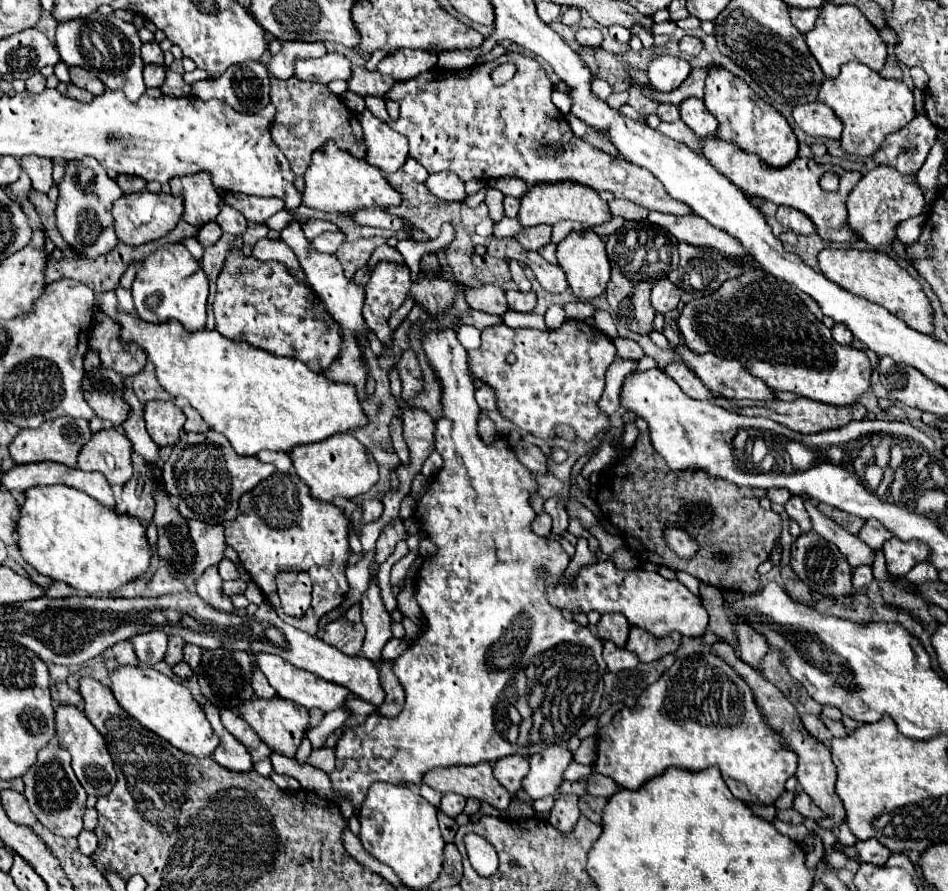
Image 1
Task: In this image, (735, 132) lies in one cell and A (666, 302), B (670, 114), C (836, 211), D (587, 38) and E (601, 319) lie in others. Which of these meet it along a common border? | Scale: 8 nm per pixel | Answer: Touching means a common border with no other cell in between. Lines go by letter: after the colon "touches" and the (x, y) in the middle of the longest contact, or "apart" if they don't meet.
A: apart
B: apart
C: touches (753, 153)
D: apart
E: apart

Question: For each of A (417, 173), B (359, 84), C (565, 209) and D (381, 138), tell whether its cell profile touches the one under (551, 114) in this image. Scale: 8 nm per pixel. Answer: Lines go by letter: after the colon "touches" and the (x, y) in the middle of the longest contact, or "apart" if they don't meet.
A: touches (420, 164)
B: touches (380, 95)
C: touches (566, 182)
D: touches (391, 128)

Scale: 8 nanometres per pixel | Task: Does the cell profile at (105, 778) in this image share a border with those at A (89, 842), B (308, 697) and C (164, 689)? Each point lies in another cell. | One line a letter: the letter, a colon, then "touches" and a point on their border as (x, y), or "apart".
A: apart
B: apart
C: apart

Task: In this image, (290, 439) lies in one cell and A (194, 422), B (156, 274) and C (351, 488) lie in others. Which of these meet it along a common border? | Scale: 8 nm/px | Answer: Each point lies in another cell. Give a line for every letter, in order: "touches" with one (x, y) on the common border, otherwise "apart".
A: touches (191, 405)
B: touches (168, 319)
C: touches (318, 441)

